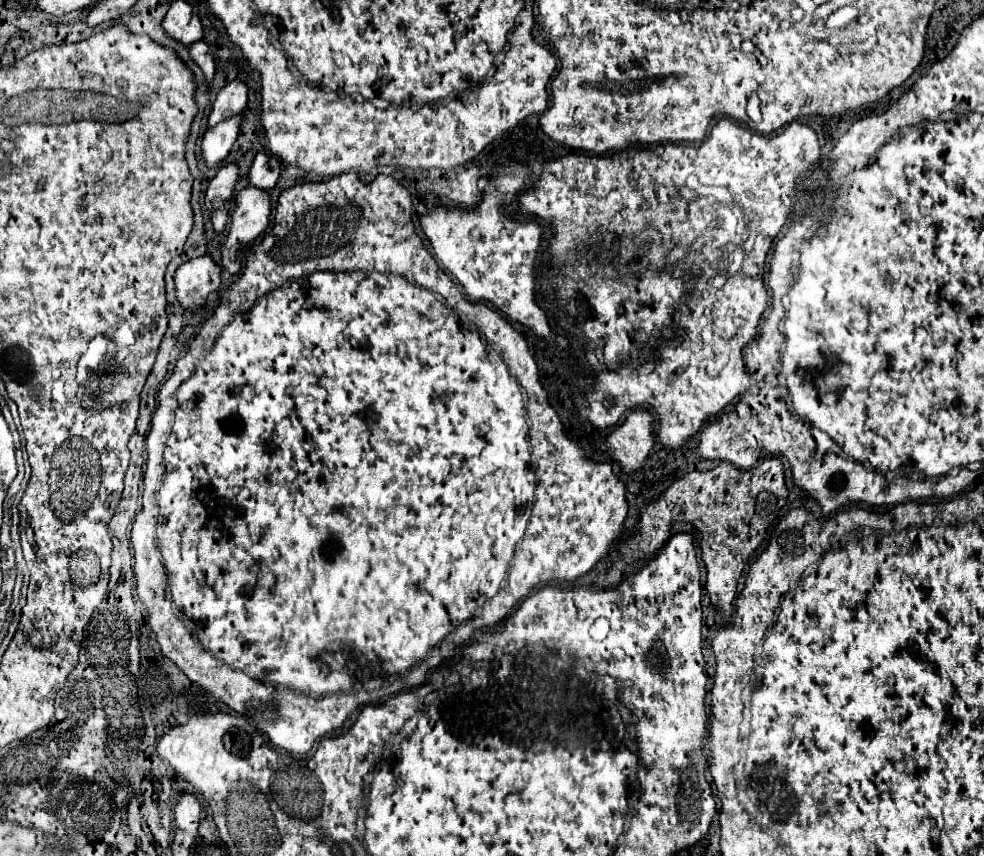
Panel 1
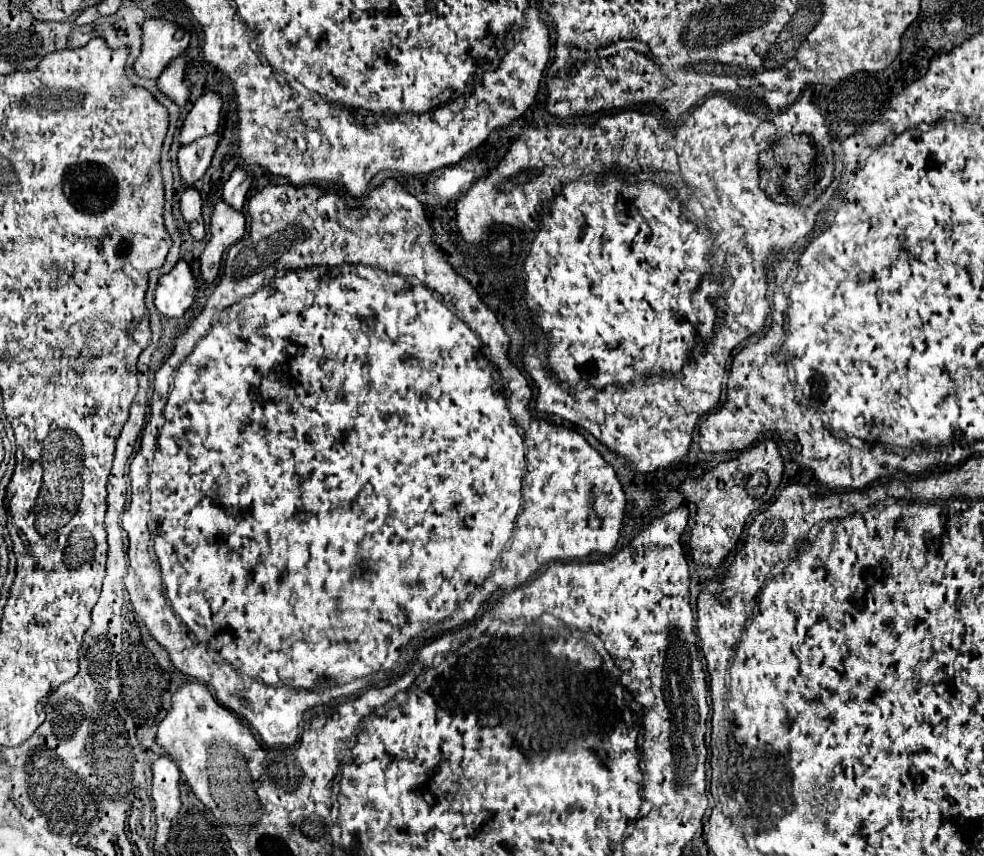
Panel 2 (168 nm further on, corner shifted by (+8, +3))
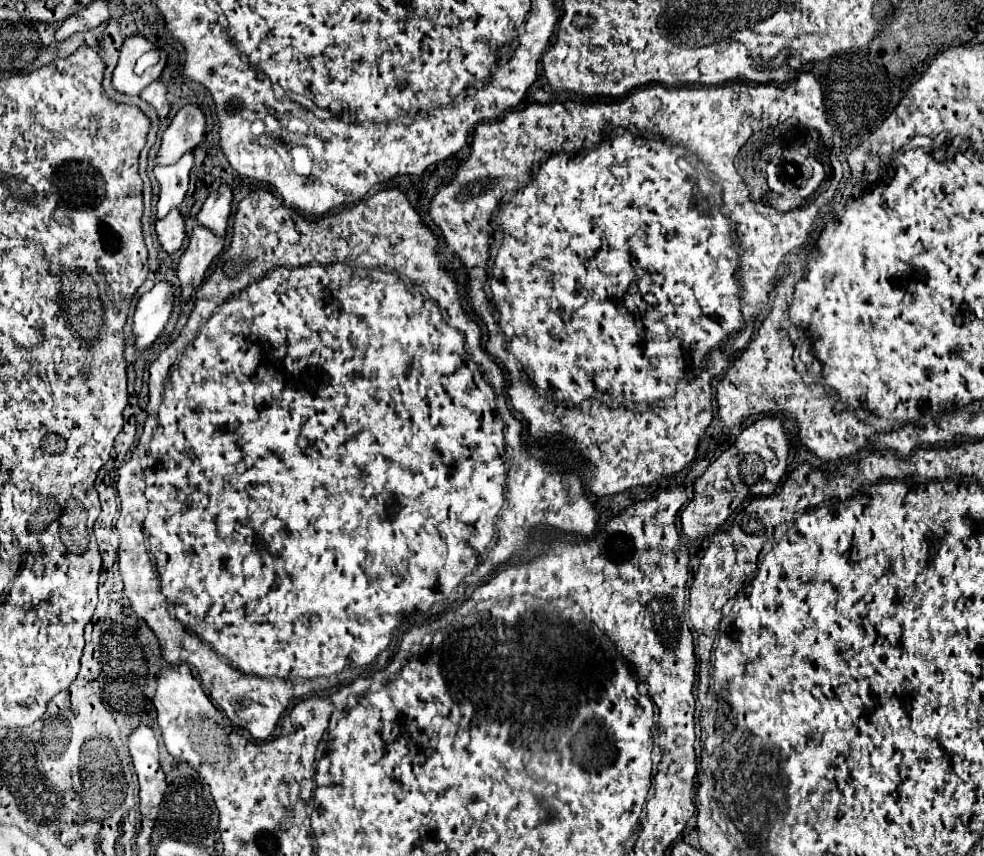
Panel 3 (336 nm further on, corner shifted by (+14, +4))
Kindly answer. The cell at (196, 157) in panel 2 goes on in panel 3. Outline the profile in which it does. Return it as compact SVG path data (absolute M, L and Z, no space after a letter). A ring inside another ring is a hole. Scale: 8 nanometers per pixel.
M193 151L185 153L175 165L153 169L159 183L159 201L157 201L157 219L163 219L171 209L177 209L185 197L189 185L189 173L193 167Z

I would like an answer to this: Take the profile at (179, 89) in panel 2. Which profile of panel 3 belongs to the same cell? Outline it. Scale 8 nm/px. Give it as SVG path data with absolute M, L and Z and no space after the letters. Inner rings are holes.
M155 81L151 83L143 93L141 93L141 99L147 101L151 107L155 107L157 115L159 115L159 121L163 121L167 115L169 115L169 103L165 99L165 87L161 81Z

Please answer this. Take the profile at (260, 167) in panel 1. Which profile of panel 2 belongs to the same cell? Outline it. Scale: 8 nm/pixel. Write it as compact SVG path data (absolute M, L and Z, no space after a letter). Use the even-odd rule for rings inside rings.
M237 166L231 174L231 178L225 182L223 186L223 200L227 204L231 204L233 208L241 210L243 204L245 204L245 198L247 198L247 192L251 188L251 182L253 182L253 176L249 170Z

